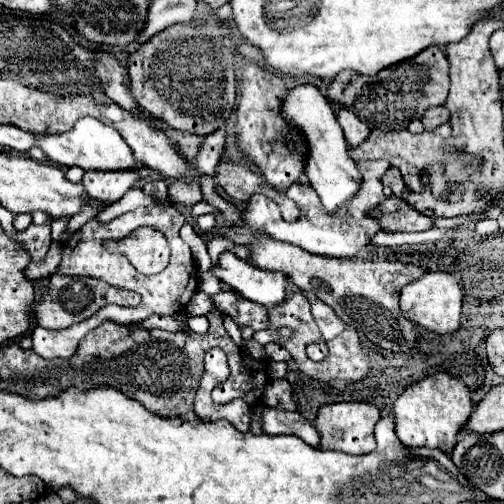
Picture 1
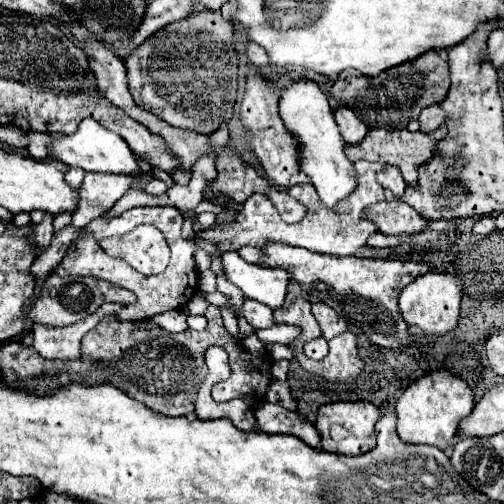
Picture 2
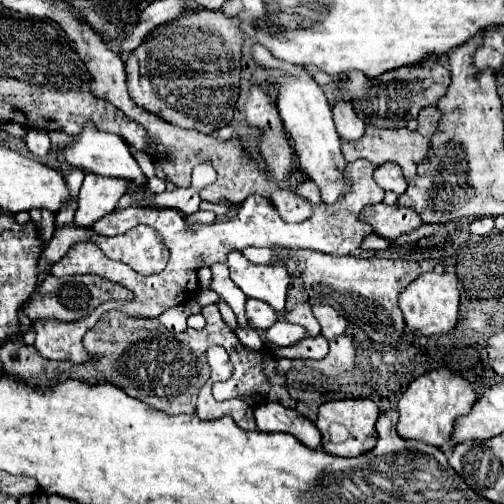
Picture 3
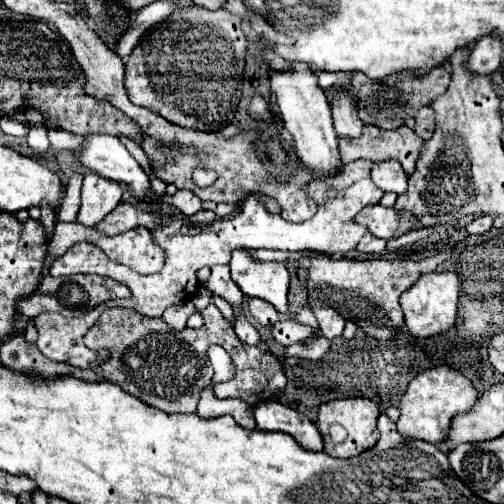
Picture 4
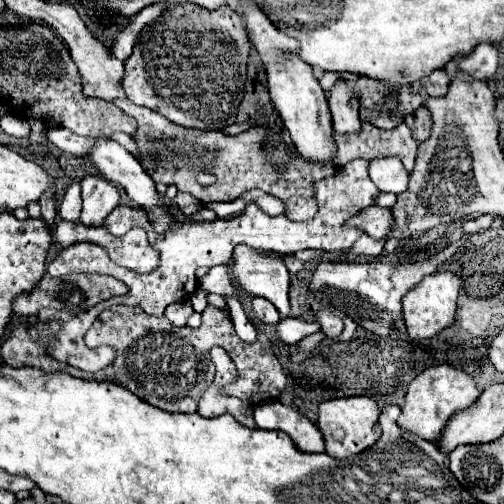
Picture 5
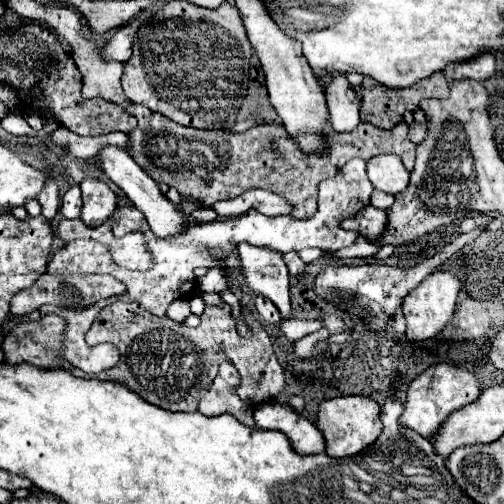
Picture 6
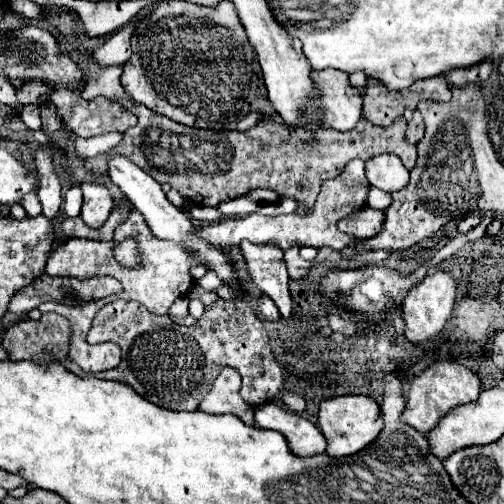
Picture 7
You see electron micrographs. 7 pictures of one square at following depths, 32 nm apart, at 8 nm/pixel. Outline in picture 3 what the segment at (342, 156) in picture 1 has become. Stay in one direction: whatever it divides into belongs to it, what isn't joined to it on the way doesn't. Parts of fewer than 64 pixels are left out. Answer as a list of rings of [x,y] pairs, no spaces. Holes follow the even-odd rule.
[[[306,72],[298,76],[282,76],[276,82],[280,86],[276,106],[278,106],[286,132],[294,140],[298,166],[312,182],[316,182],[324,204],[334,204],[338,198],[342,198],[350,190],[352,182],[346,178],[348,162],[344,160],[344,154],[340,150],[342,138],[334,126],[332,108],[328,104],[328,98],[324,90],[314,82],[314,78]]]

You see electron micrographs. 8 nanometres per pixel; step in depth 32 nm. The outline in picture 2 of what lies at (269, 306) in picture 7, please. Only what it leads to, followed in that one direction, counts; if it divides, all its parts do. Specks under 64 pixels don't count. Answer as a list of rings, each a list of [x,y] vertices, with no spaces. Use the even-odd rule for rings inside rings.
[[[244,300],[242,304],[242,316],[244,320],[254,328],[254,330],[260,330],[260,328],[268,328],[272,326],[272,310],[260,302],[254,302],[254,300]]]

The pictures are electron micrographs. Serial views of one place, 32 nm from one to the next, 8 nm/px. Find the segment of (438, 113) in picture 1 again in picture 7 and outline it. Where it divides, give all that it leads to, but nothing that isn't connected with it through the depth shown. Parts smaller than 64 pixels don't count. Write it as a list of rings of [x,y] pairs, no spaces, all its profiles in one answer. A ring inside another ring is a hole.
[[[414,110],[414,118],[408,122],[408,132],[406,132],[406,140],[412,144],[418,144],[424,138],[424,118],[418,110]]]

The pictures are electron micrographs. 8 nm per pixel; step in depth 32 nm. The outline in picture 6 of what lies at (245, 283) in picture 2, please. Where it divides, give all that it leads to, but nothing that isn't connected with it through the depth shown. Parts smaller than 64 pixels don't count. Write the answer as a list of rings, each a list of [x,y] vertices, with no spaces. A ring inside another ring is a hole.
[[[238,244],[236,252],[240,258],[244,284],[258,296],[272,300],[272,304],[280,310],[280,316],[288,318],[288,268],[282,260],[282,254],[266,248],[252,248],[250,244]]]

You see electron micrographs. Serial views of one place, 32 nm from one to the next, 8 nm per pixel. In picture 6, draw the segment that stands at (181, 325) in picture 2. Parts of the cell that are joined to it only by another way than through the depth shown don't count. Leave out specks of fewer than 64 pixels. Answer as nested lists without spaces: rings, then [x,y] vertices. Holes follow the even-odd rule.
[[[176,300],[176,302],[168,308],[166,316],[168,316],[170,320],[174,320],[176,324],[184,324],[184,320],[190,316],[190,302],[188,302],[188,300]]]

